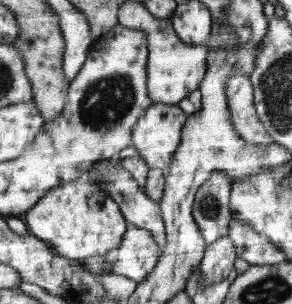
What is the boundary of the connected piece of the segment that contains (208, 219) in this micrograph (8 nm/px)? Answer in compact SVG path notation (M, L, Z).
M216 170L196 192L192 215L207 245L228 233L233 219L229 204L232 184L233 177Z

